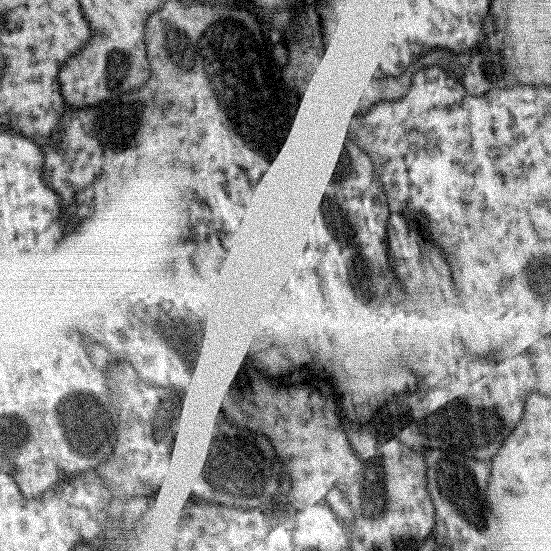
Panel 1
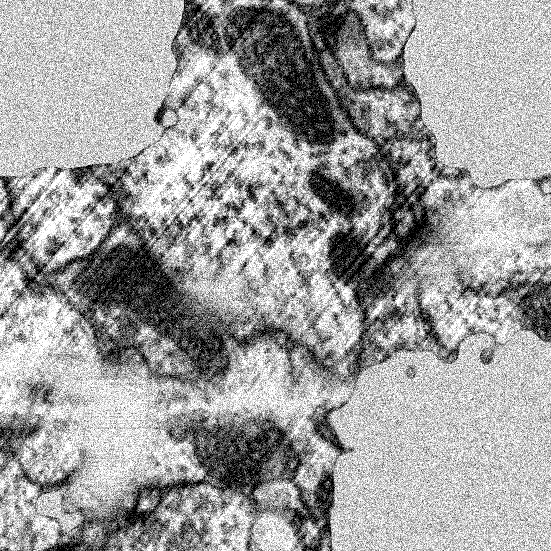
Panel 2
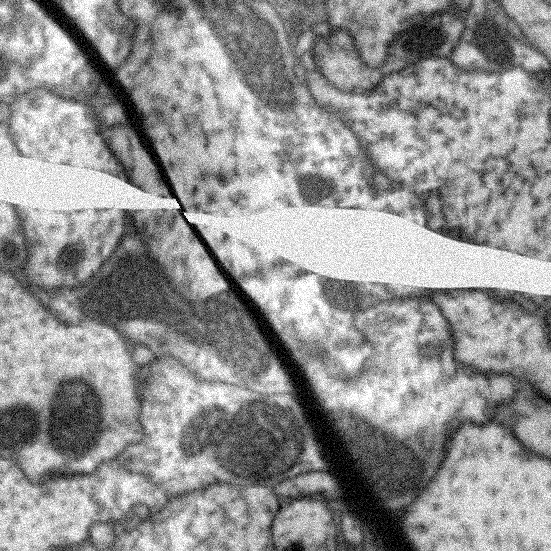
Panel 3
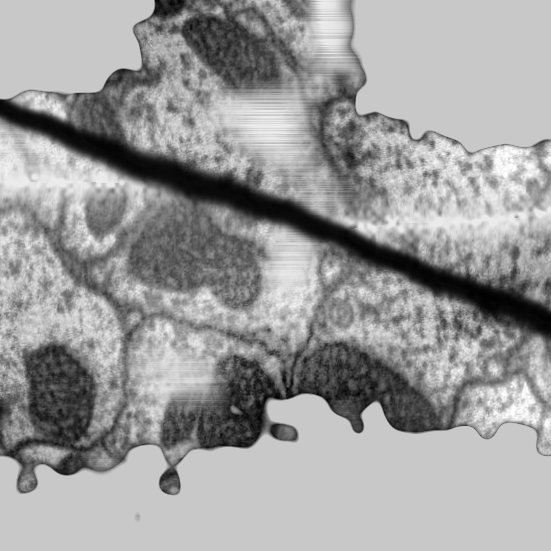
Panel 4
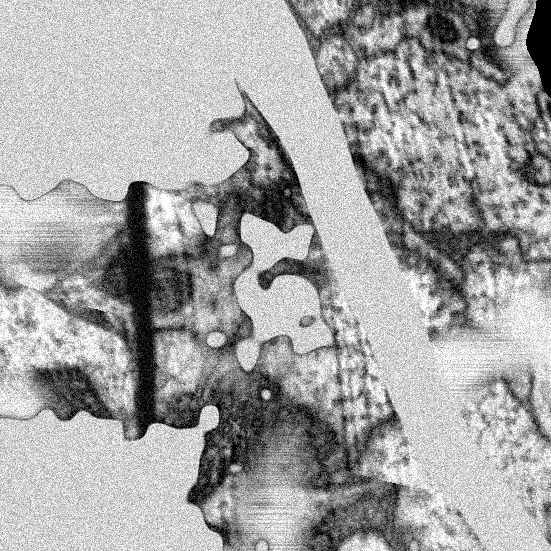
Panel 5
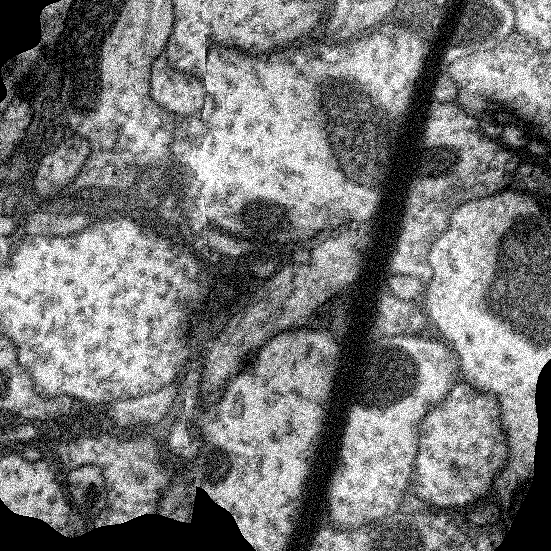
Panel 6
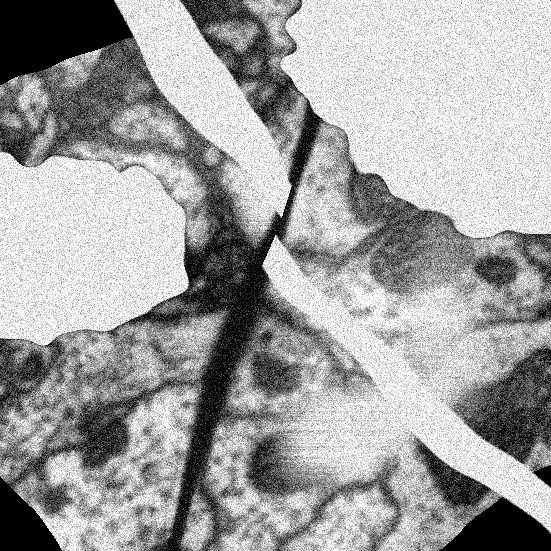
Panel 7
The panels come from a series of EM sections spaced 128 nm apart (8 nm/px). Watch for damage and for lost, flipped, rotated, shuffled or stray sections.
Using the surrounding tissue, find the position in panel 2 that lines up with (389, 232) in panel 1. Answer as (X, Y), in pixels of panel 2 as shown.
(393, 214)

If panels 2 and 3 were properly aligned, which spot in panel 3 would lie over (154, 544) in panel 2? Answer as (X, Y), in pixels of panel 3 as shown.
(172, 549)

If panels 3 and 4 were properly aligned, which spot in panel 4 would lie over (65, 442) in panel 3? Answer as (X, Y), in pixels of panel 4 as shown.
(54, 424)

